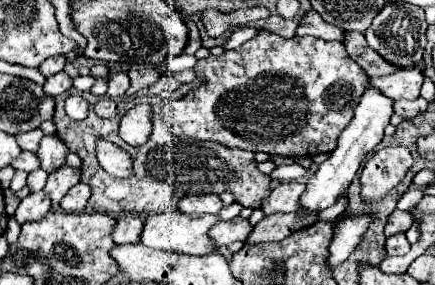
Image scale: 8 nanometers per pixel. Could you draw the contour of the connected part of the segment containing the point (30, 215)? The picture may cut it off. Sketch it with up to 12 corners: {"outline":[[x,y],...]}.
{"outline":[[44,191],[30,193],[16,209],[18,223],[38,221],[52,207]]}

